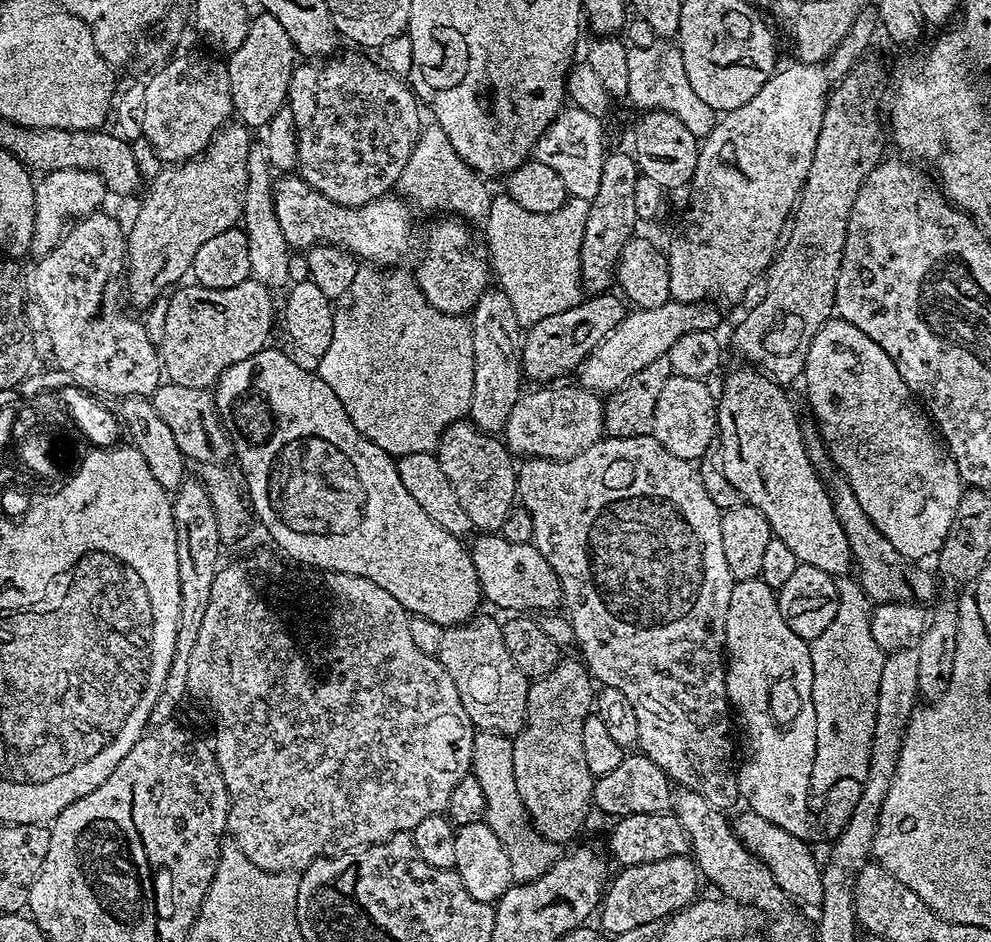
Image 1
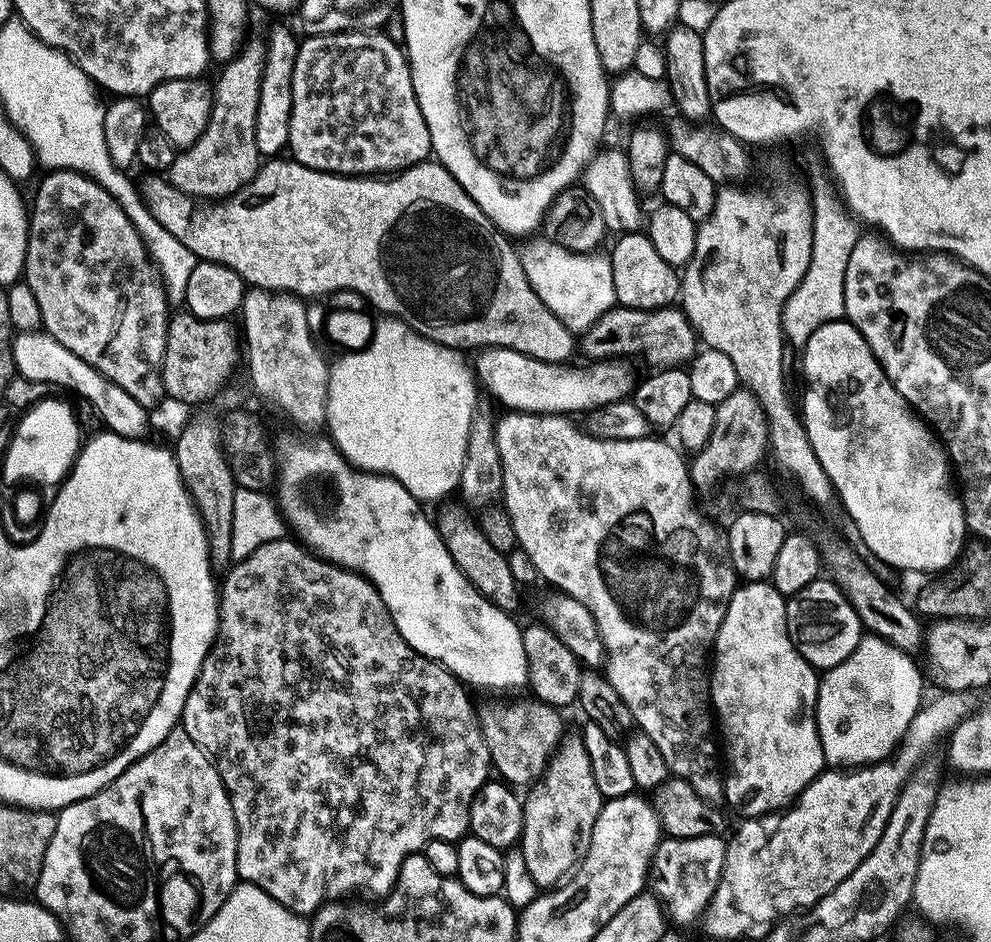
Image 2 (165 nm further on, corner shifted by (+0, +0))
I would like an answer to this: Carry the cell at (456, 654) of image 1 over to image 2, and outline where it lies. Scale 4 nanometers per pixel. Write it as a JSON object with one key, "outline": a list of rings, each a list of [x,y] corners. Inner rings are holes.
{"outline":[[[528,698],[525,704],[512,704],[509,708],[492,708],[489,712],[481,711],[479,717],[484,729],[484,741],[488,747],[491,767],[495,771],[497,768],[501,772],[499,775],[512,786],[528,784],[531,780],[539,781],[543,777],[544,769],[547,768],[552,753],[556,751],[566,732],[560,716],[561,713],[552,705],[543,704],[535,698]]]}

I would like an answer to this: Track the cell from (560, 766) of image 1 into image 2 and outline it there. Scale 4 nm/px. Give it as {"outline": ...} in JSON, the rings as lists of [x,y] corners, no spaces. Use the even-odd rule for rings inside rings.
{"outline":[[[568,734],[561,739],[548,761],[547,768],[544,769],[543,784],[544,792],[532,792],[528,797],[525,795],[522,800],[524,805],[522,851],[529,881],[535,887],[537,884],[540,890],[548,890],[559,885],[588,852],[594,822],[598,822],[598,814],[606,803],[606,797],[600,793],[598,786],[594,786],[594,770],[590,770],[590,754],[586,754],[583,735]]]}

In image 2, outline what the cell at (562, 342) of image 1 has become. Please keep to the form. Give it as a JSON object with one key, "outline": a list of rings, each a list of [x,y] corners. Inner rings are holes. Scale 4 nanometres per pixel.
{"outline":[[[614,306],[606,314],[602,314],[587,332],[583,333],[584,352],[596,362],[604,362],[609,358],[624,358],[635,352],[643,353],[658,342],[671,340],[675,357],[685,359],[691,357],[698,348],[698,337],[692,331],[692,323],[683,311],[676,306],[656,308],[652,311]]]}

